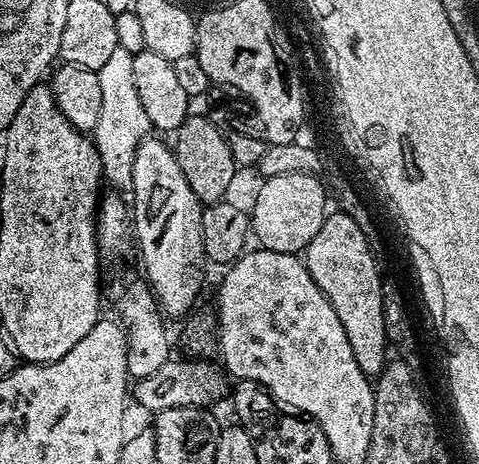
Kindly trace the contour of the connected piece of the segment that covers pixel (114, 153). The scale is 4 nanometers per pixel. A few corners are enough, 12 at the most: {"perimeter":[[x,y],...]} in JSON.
{"perimeter":[[112,51],[92,140],[105,184],[132,190],[136,149],[152,133],[134,54]]}

